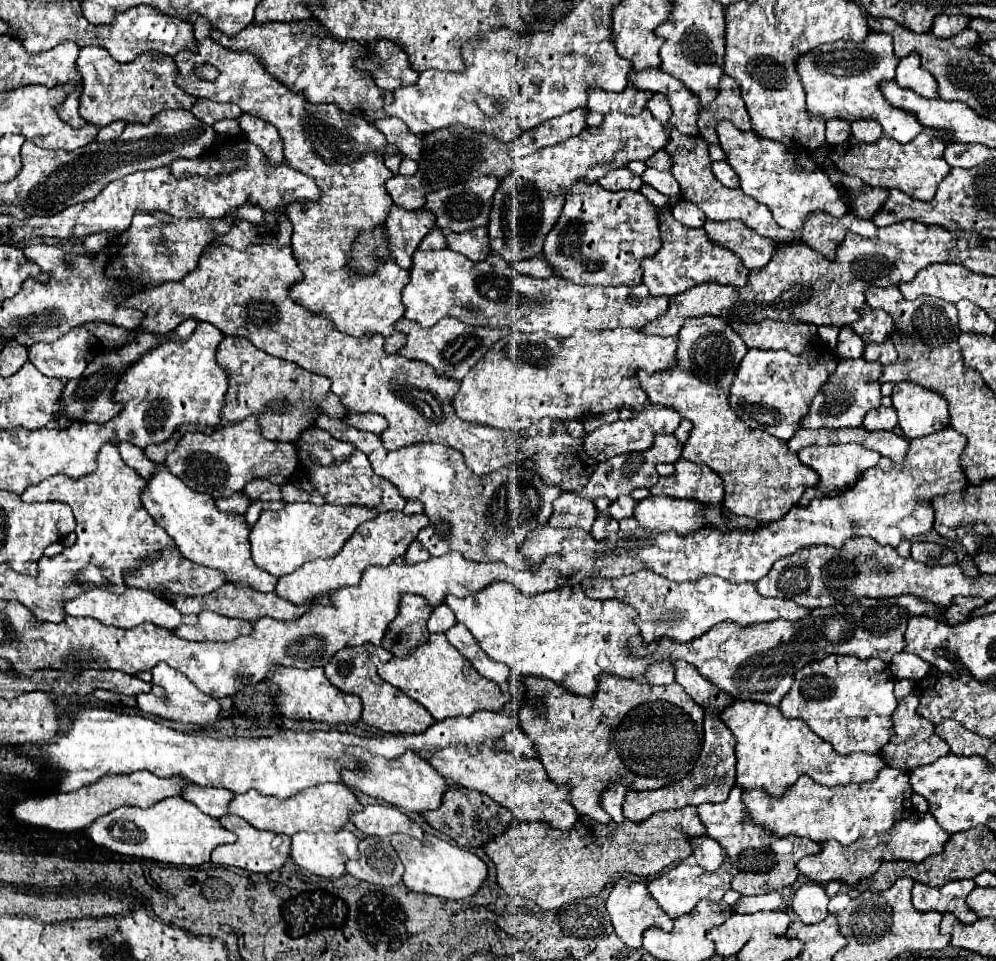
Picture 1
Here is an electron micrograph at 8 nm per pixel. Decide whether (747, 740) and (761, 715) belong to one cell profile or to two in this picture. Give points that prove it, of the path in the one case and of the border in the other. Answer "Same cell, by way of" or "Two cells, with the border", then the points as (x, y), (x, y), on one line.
Same cell, by way of (746, 739)

